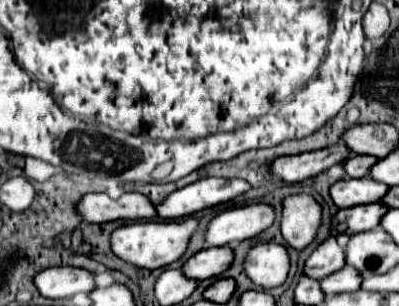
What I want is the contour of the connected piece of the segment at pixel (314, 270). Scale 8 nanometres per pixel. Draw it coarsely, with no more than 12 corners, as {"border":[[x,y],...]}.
{"border":[[329,236],[309,254],[303,274],[315,280],[341,270],[345,252]]}

